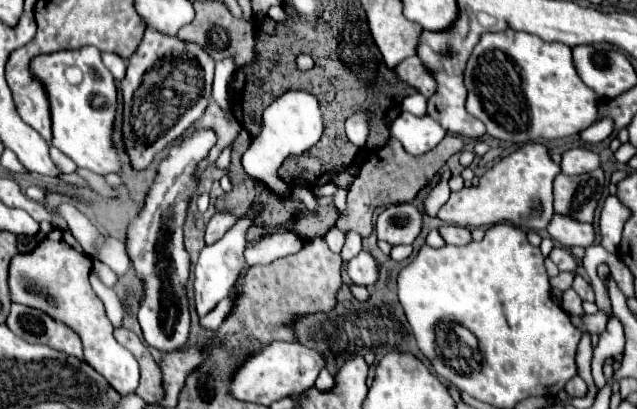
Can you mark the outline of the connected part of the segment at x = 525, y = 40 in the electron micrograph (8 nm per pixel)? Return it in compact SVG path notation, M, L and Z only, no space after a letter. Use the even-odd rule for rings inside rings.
M506 29L500 33L484 33L474 47L466 71L464 85L468 89L466 111L486 125L486 133L508 143L528 143L538 139L556 139L584 131L598 119L598 95L582 83L574 65L572 51L564 43L546 43L536 35Z

